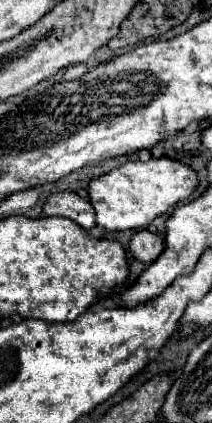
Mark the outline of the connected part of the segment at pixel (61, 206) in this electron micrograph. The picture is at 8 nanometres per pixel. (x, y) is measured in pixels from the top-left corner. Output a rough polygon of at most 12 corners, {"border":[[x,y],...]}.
{"border":[[75,192],[51,194],[45,216],[63,216],[81,228],[95,226],[95,212],[87,198]]}

